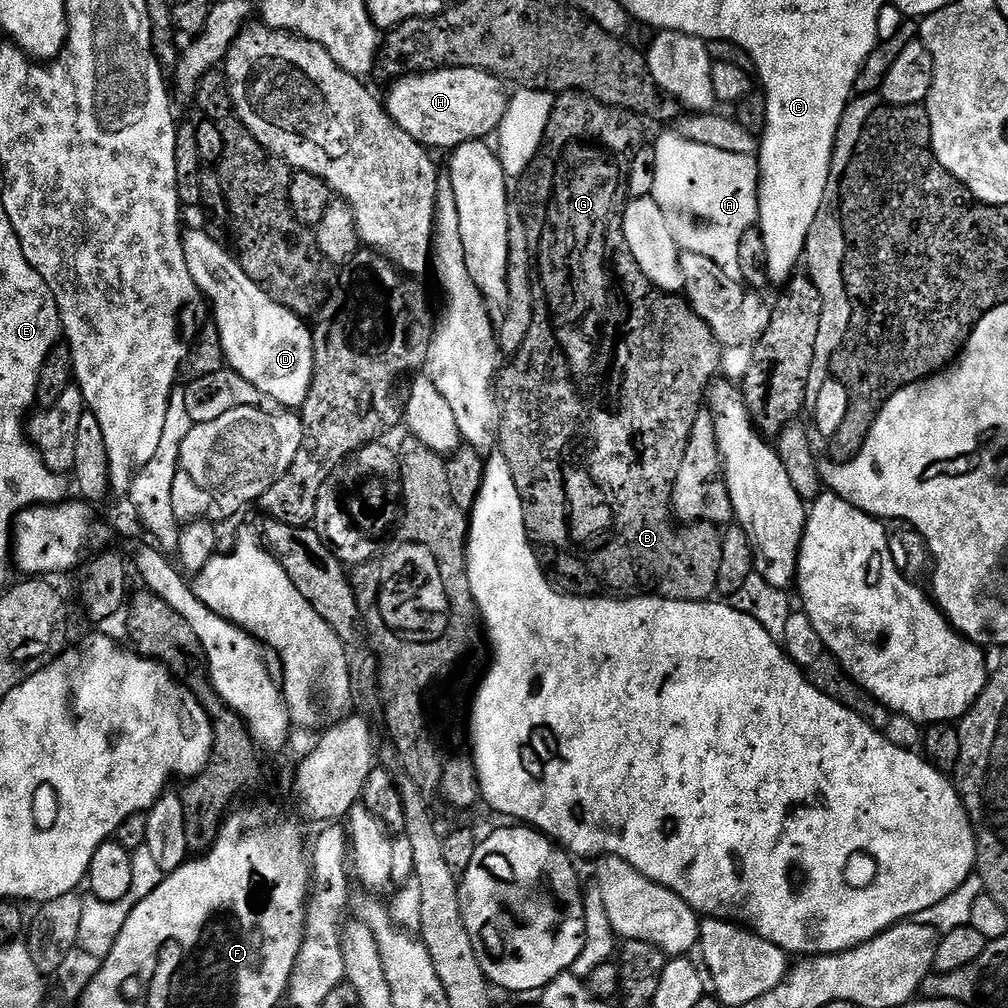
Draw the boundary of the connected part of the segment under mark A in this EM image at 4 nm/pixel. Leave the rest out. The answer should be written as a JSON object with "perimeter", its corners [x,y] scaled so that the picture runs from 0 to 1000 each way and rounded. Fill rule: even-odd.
{"perimeter":[[[665,131],[649,141],[652,173],[649,176],[649,188],[646,197],[659,211],[667,236],[679,250],[696,252],[718,270],[722,277],[732,278],[732,241],[742,226],[753,219],[753,160],[747,154],[721,152],[677,138],[674,132]]]}

